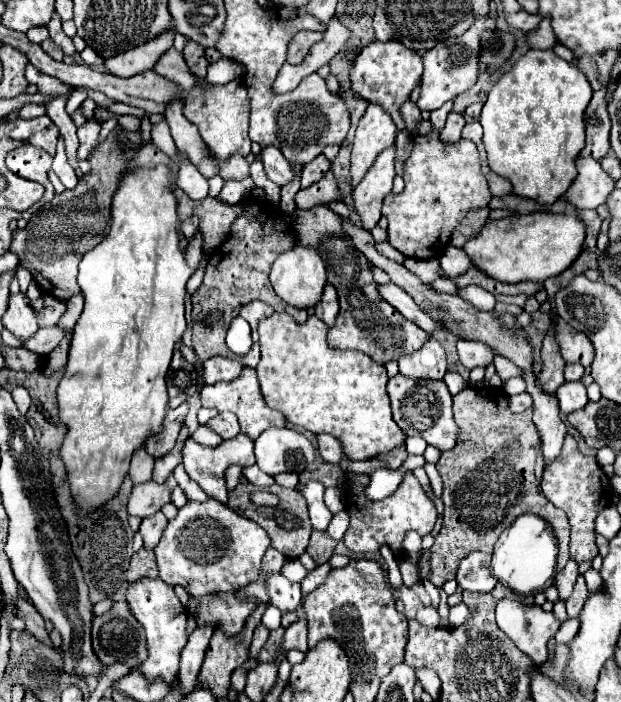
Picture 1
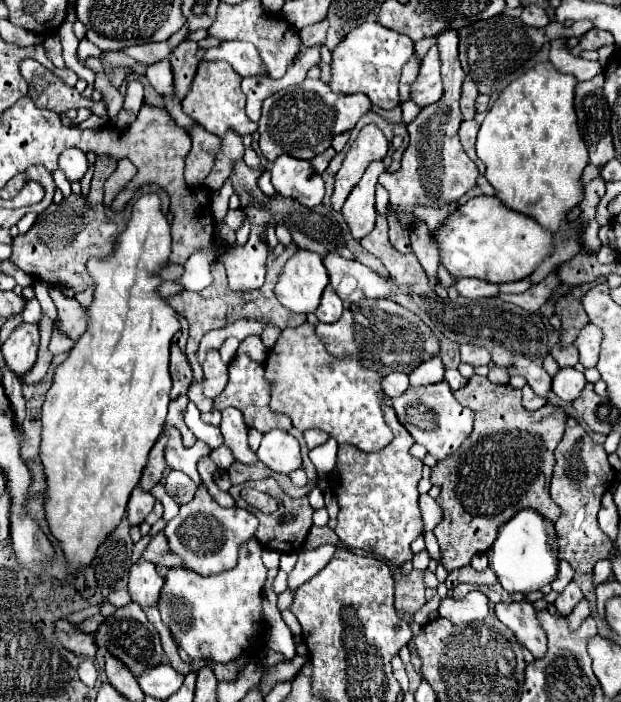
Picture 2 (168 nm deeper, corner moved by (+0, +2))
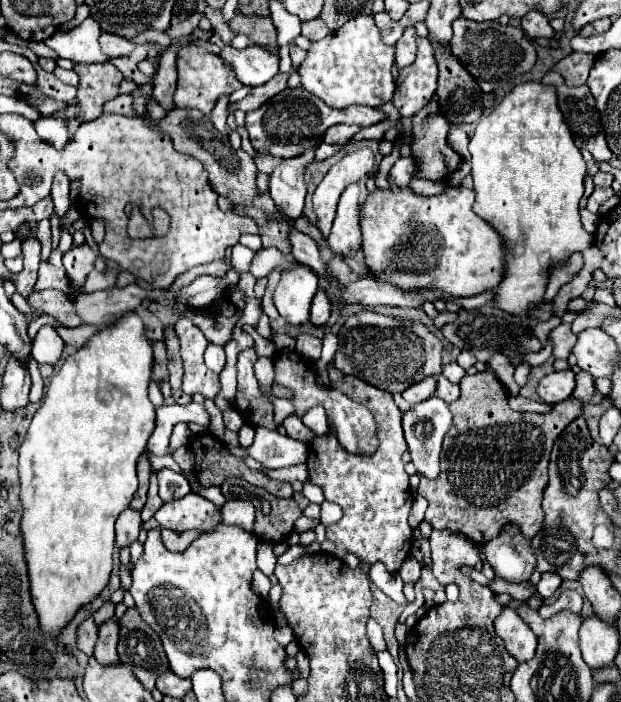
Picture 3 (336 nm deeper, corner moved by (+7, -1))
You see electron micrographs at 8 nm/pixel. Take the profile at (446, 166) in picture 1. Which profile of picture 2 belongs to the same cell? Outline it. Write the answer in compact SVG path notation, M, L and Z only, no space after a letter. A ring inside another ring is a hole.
M444 30L444 34L438 34L436 40L438 40L438 50L442 60L444 94L440 102L434 102L432 106L422 108L416 120L408 124L410 144L404 150L400 170L392 174L388 172L380 174L380 180L378 180L390 192L390 204L396 208L402 222L406 222L408 226L412 226L418 220L412 212L414 204L438 208L442 204L458 200L470 188L476 186L476 176L478 176L478 168L464 152L458 136L458 126L462 122L458 100L460 100L460 88L464 82L464 70L458 60L458 32Z

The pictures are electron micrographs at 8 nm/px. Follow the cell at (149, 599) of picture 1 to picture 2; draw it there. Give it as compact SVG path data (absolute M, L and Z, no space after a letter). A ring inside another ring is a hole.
M142 558L130 568L128 590L132 594L132 600L138 602L140 606L156 606L162 586L164 580L156 572L156 566L152 562Z

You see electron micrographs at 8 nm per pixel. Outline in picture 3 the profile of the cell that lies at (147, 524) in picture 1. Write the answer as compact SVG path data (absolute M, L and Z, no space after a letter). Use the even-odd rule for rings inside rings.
M153 473L153 475L151 475L149 493L147 493L147 503L145 503L145 507L141 509L141 519L143 519L143 521L149 521L149 519L159 511L161 505L163 505L163 501L161 501L159 495L157 495L157 475Z

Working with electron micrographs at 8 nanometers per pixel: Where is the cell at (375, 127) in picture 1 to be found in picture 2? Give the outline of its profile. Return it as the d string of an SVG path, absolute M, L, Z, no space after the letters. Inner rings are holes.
M368 124L360 130L358 138L350 146L340 170L334 176L334 192L332 192L332 208L340 212L344 200L348 198L350 190L362 178L366 166L374 160L384 160L388 152L388 140L380 132L378 126Z

